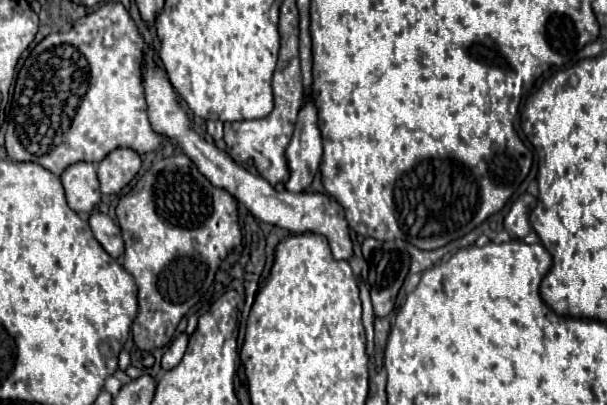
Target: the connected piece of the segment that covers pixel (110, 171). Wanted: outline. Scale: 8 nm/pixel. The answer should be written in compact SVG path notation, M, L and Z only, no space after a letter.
M115 149L99 165L97 175L101 183L101 193L119 193L131 183L131 179L141 169L141 157L133 149Z

